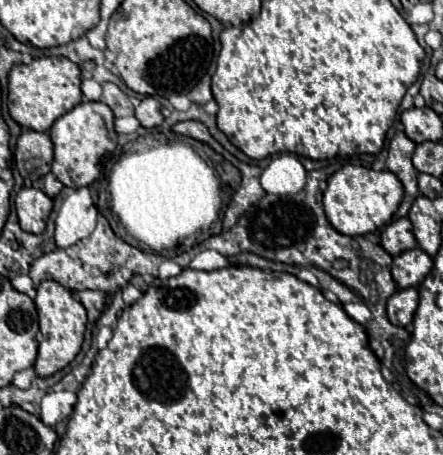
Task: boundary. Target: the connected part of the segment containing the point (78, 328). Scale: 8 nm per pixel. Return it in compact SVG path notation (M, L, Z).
M44 280L38 286L38 294L34 302L40 318L40 332L42 332L42 342L38 348L34 370L40 378L46 378L66 368L80 352L80 346L84 342L84 332L86 332L86 308L82 306L82 302L74 300L70 290L66 290L62 284L54 280Z

